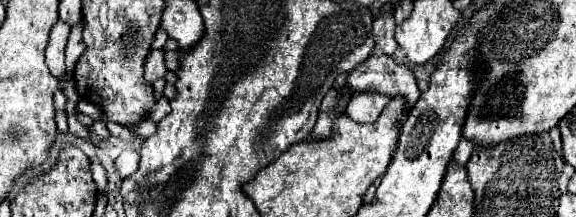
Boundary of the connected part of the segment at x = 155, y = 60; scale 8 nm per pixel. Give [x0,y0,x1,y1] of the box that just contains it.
[145,39,177,83]

